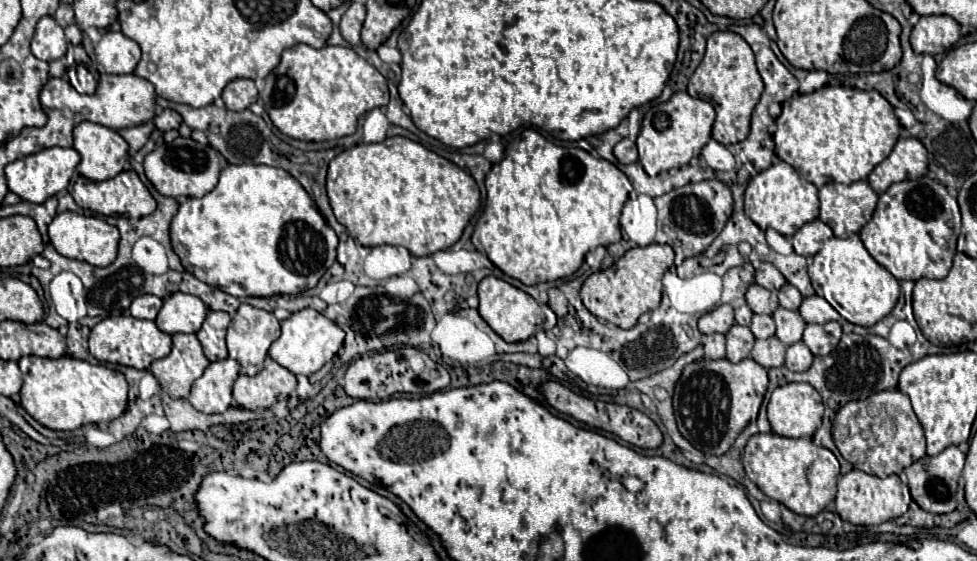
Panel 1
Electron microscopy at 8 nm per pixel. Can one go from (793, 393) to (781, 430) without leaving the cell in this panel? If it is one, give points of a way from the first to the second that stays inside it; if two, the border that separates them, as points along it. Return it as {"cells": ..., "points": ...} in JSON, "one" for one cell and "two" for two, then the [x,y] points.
{"cells":"one","points":[[783,430]]}

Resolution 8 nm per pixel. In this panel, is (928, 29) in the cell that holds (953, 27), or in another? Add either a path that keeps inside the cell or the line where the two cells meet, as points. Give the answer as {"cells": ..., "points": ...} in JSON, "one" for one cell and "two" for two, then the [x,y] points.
{"cells":"one","points":[[931,25]]}

